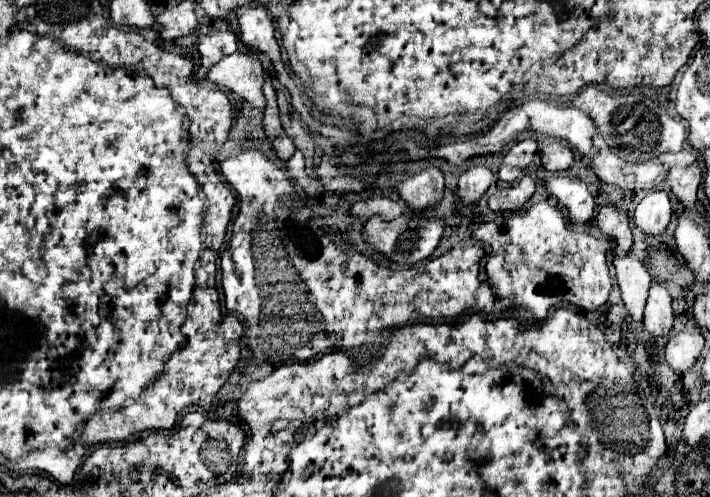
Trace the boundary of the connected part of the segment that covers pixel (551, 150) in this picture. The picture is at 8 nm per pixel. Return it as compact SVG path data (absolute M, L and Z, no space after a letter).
M552 140L550 144L546 144L542 148L540 156L542 156L542 166L550 172L568 170L574 164L574 154L572 154L570 146L562 140Z

